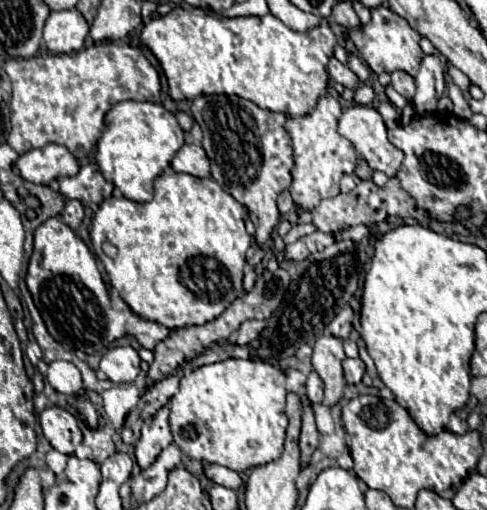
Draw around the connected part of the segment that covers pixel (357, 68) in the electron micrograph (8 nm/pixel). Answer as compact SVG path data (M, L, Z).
M350 53L348 55L348 61L346 61L346 65L358 75L358 79L360 81L366 81L368 79L368 75L370 75L370 69L368 69L368 65L360 59L360 57L356 57L354 53Z

